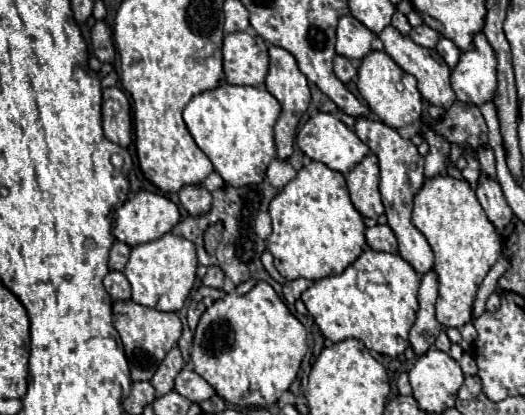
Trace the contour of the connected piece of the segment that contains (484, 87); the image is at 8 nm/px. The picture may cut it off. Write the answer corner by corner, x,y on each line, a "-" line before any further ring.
483,31
475,33
473,51
461,51
459,63
451,71
451,87
453,87
453,91
457,95
457,99
465,101
465,103
475,103
475,105
481,105
481,103
493,99
495,87
497,87
495,67
497,67
497,57
495,57
495,51
489,45
485,33

